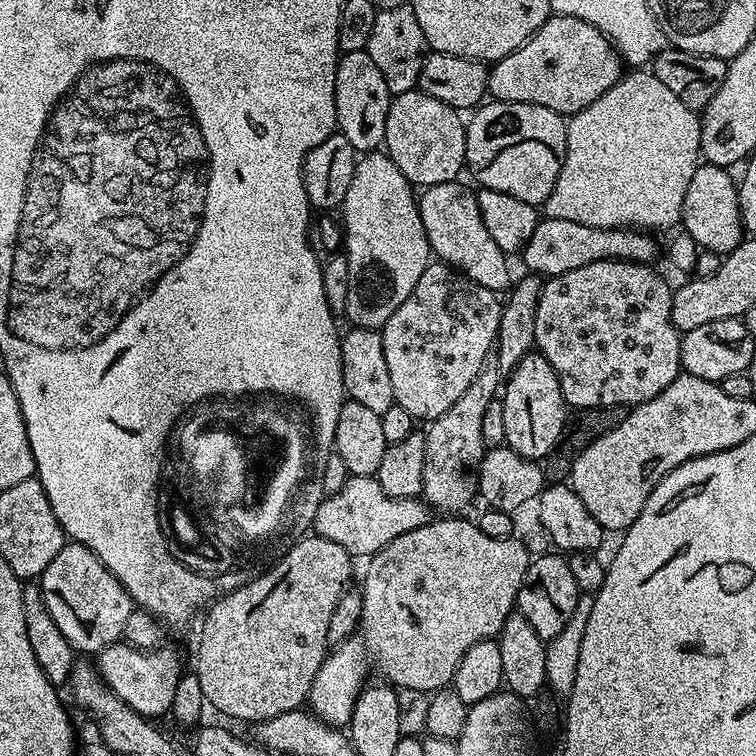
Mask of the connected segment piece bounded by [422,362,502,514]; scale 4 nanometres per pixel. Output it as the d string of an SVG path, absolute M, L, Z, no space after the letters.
M489 362L484 365L478 378L466 386L466 394L446 410L437 420L431 421L426 428L426 466L422 470L424 479L423 499L433 509L441 508L441 513L456 514L477 495L476 472L486 451L482 438L482 417L486 406L497 399L502 388L502 373L499 365Z

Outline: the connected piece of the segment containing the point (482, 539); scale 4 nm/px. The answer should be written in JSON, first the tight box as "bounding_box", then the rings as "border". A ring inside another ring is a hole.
{"bounding_box":[307,519,530,729],"border":[[[433,519],[426,526],[418,526],[418,530],[410,530],[406,534],[394,538],[394,542],[390,542],[381,552],[377,552],[375,556],[367,561],[368,569],[364,572],[364,588],[362,587],[360,592],[360,597],[362,598],[360,626],[349,640],[343,640],[340,644],[335,645],[328,655],[325,656],[322,666],[318,666],[318,674],[314,674],[314,682],[308,691],[307,707],[321,724],[327,724],[338,729],[351,725],[352,711],[356,705],[356,700],[366,687],[364,679],[371,674],[372,667],[376,667],[385,676],[381,677],[389,685],[395,686],[397,689],[409,688],[410,690],[420,690],[427,694],[447,689],[455,681],[458,662],[462,662],[466,650],[470,650],[470,646],[474,646],[483,640],[499,637],[506,618],[512,615],[516,608],[518,590],[522,586],[522,578],[526,578],[526,570],[530,563],[530,555],[528,556],[527,550],[524,549],[523,542],[516,540],[517,538],[490,538],[487,534],[482,534],[482,530],[471,519],[440,519],[444,520]]]}

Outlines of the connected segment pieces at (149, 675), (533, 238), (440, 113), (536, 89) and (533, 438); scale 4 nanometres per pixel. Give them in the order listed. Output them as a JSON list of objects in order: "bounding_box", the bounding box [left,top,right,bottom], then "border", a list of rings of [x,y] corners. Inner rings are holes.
[{"bounding_box":[95,642,182,718],"border":[[[117,642],[104,648],[95,657],[96,670],[107,688],[122,702],[126,702],[140,716],[157,718],[168,716],[172,711],[174,694],[182,675],[180,656],[172,648],[157,646],[151,650],[131,648],[126,643]]]},{"bounding_box":[522,219,656,278],"border":[[[541,219],[540,224],[530,234],[530,242],[522,249],[524,264],[529,273],[544,278],[561,276],[578,266],[590,266],[599,260],[629,260],[635,264],[653,263],[656,256],[656,240],[651,231],[639,228],[595,228],[582,226],[582,222]]]},{"bounding_box":[382,90,466,188],"border":[[[419,90],[403,92],[393,96],[392,104],[386,114],[386,134],[382,145],[383,151],[387,152],[388,157],[402,170],[402,174],[414,186],[429,188],[442,182],[450,182],[459,177],[459,172],[465,171],[464,155],[466,154],[466,124],[462,119],[461,113],[452,108],[446,102],[438,102],[430,94]]]},{"bounding_box":[488,14,621,118],"border":[[[552,14],[523,46],[491,65],[488,91],[492,100],[546,106],[571,118],[590,102],[602,98],[621,75],[620,53],[607,36],[590,22],[582,22],[582,18]]]},{"bounding_box":[502,350,566,461],"border":[[[533,350],[527,352],[518,366],[507,377],[502,388],[502,414],[506,418],[506,444],[527,460],[543,461],[560,443],[566,431],[566,405],[554,366]]]}]

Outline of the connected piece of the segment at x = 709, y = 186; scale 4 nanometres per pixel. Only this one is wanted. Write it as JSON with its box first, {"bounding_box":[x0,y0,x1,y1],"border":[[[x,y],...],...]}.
{"bounding_box":[682,162,746,252],"border":[[[704,162],[694,170],[694,178],[690,178],[690,186],[686,189],[682,228],[687,236],[694,238],[697,246],[706,252],[733,252],[746,236],[744,220],[740,217],[738,184],[728,175],[729,169]]]}

